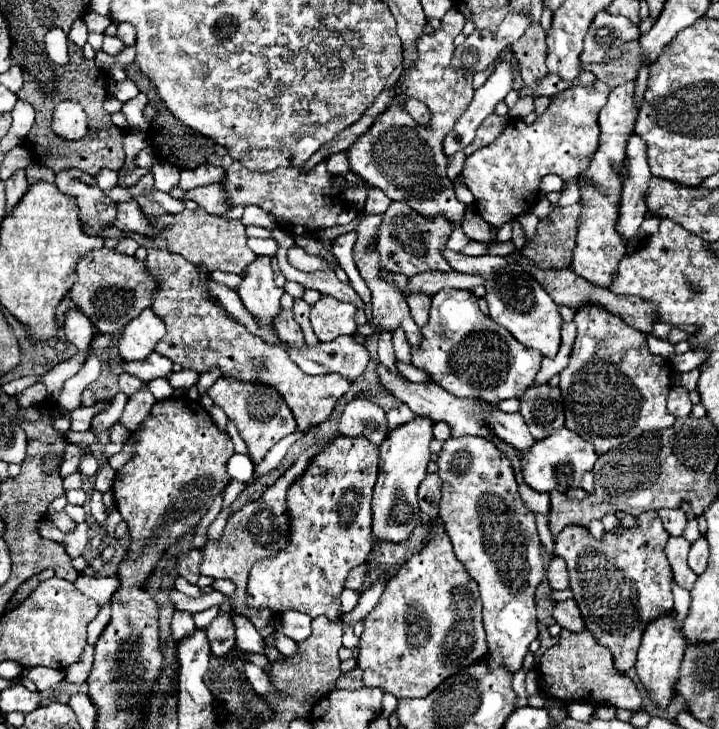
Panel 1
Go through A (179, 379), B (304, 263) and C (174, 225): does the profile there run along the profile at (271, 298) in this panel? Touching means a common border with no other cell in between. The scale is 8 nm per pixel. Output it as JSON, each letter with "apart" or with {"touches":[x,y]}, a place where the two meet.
{"A":"apart","B":"apart","C":{"touches":[249,265]}}

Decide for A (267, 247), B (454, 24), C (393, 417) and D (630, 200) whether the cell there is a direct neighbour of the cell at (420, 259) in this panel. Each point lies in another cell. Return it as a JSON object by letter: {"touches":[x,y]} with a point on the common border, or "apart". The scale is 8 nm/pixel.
{"A":"apart","B":{"touches":[423,216]},"C":"apart","D":"apart"}

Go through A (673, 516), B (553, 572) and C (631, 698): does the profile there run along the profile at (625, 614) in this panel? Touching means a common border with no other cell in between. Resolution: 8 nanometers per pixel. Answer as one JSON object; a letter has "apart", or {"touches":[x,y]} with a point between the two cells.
{"A":{"touches":[662,523]},"B":{"touches":[566,568]},"C":{"touches":[608,648]}}

